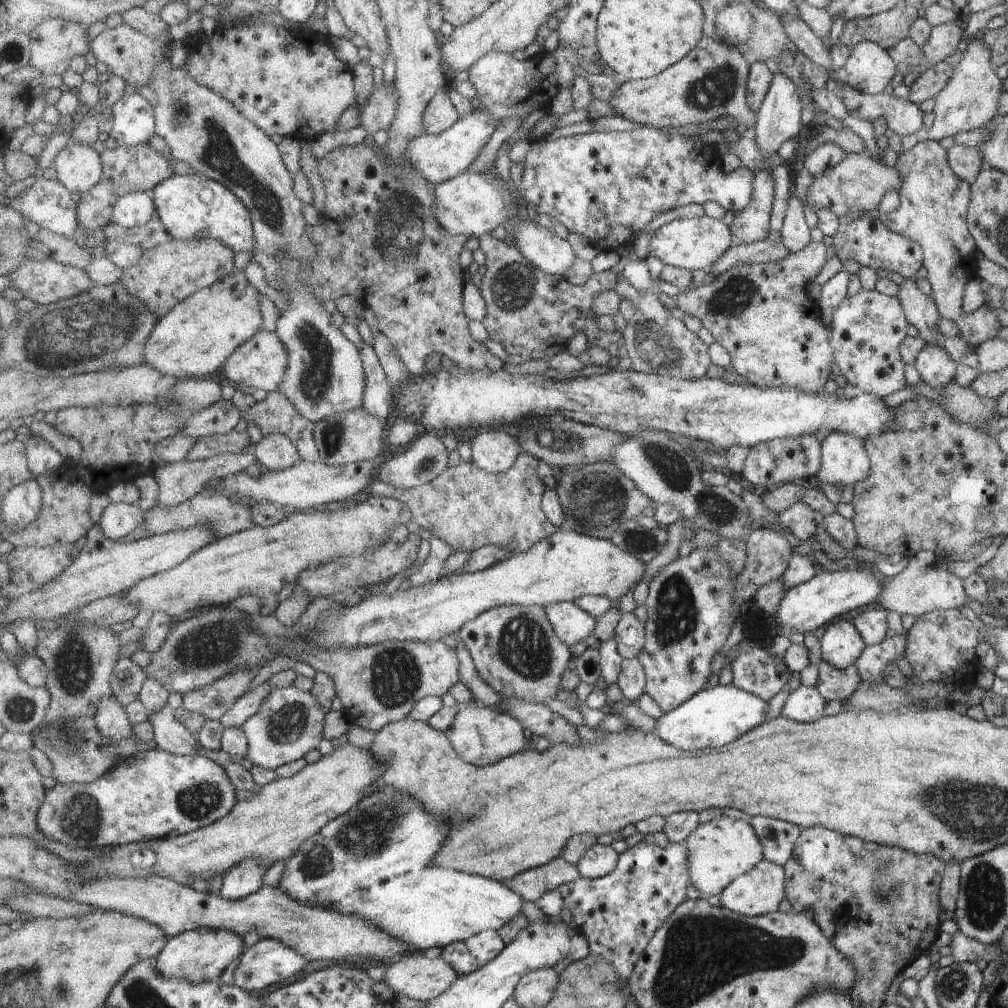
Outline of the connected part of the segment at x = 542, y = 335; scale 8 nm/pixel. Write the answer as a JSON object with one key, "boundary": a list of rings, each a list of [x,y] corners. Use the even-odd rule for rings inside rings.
{"boundary":[[[487,234],[479,239],[480,249],[486,256],[486,274],[481,291],[486,304],[486,318],[481,322],[490,339],[497,340],[509,354],[512,364],[530,360],[549,361],[565,352],[576,332],[586,334],[591,346],[601,348],[611,358],[627,358],[627,344],[621,330],[605,332],[597,328],[599,314],[593,312],[593,302],[605,292],[615,291],[623,278],[622,273],[611,270],[593,273],[583,285],[573,286],[564,277],[551,276],[540,270],[527,256],[503,240]]]}

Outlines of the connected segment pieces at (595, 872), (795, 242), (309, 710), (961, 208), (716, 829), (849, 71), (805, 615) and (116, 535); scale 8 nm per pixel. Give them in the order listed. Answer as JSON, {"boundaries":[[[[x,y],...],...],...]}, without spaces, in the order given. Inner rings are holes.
{"boundaries":[[[[594,845],[583,854],[577,868],[581,877],[587,879],[601,879],[617,870],[621,856],[610,845]]],[[[793,193],[787,200],[787,206],[782,209],[781,242],[789,253],[795,253],[809,242],[810,230],[804,220],[802,204]]],[[[293,684],[273,688],[269,698],[263,700],[261,710],[243,724],[249,742],[246,763],[276,770],[285,764],[302,760],[311,750],[319,751],[324,740],[323,724],[327,713],[312,691],[301,691]]],[[[920,139],[911,150],[898,155],[893,167],[895,172],[899,174],[899,178],[901,178],[898,191],[899,205],[891,212],[879,214],[878,220],[891,232],[895,232],[895,234],[903,236],[903,238],[909,238],[911,242],[915,242],[919,246],[922,254],[921,266],[927,272],[926,279],[931,287],[929,298],[935,304],[938,314],[943,318],[947,318],[947,320],[951,320],[953,327],[960,333],[960,338],[964,342],[971,342],[973,347],[985,342],[985,340],[989,340],[989,338],[995,338],[997,330],[1001,326],[986,303],[976,310],[971,310],[971,312],[963,312],[963,308],[961,308],[965,284],[967,284],[967,280],[976,276],[977,260],[975,259],[975,252],[977,250],[974,241],[966,230],[965,224],[970,186],[951,172],[944,149],[934,141]]],[[[726,816],[703,823],[686,841],[689,846],[689,868],[693,885],[702,897],[720,894],[734,879],[752,871],[764,858],[761,844],[753,832],[749,818],[731,820]]],[[[867,41],[850,49],[849,57],[840,71],[849,87],[867,95],[885,92],[895,72],[888,52]]],[[[847,567],[835,572],[823,572],[815,574],[807,582],[793,586],[790,590],[785,591],[785,596],[781,598],[780,605],[777,606],[777,614],[770,623],[775,623],[783,628],[782,633],[788,637],[791,632],[815,632],[837,618],[840,614],[847,614],[860,606],[867,606],[875,602],[877,594],[883,588],[884,579],[877,579],[871,572],[860,568],[849,569]]],[[[112,503],[103,514],[100,529],[109,539],[121,541],[128,539],[128,534],[143,526],[145,511],[137,505]]]]}

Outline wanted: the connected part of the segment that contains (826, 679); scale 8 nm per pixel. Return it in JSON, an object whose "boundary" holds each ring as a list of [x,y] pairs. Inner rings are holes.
{"boundary":[[[821,661],[817,669],[818,678],[814,688],[826,703],[831,700],[847,701],[860,684],[860,678],[853,665],[841,670]]]}

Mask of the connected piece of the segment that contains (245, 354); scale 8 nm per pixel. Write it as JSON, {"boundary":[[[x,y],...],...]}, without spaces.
{"boundary":[[[261,330],[253,336],[251,340],[245,342],[234,354],[225,362],[225,366],[219,368],[215,373],[223,383],[230,383],[238,388],[240,385],[261,389],[267,393],[278,391],[283,384],[285,376],[289,370],[289,350],[285,342],[279,340],[277,332]]]}

